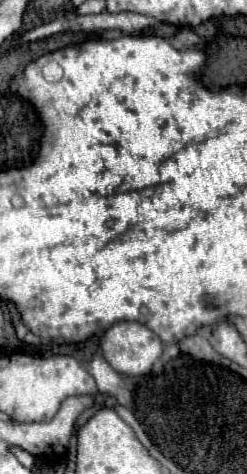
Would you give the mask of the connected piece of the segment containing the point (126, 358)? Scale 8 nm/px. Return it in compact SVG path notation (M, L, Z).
M117 322L101 338L103 358L119 374L147 374L161 350L159 336L139 322Z

